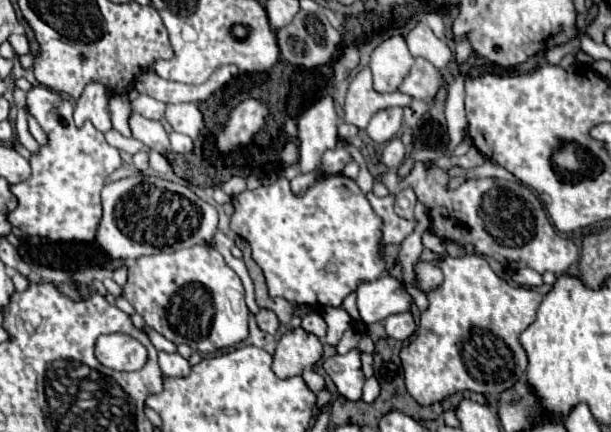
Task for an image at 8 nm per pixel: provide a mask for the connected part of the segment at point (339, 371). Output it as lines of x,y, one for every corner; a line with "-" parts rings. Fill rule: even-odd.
352,349
346,355
334,355
324,361
324,371
332,377
338,393
350,401
358,401
362,395
364,375
360,369
360,351

